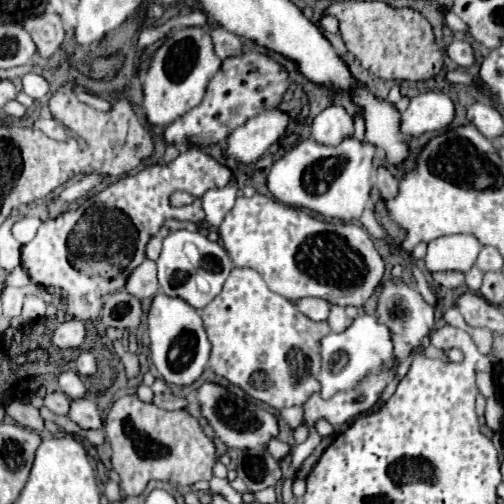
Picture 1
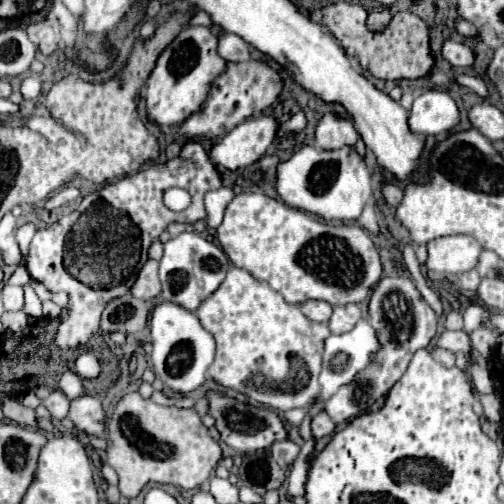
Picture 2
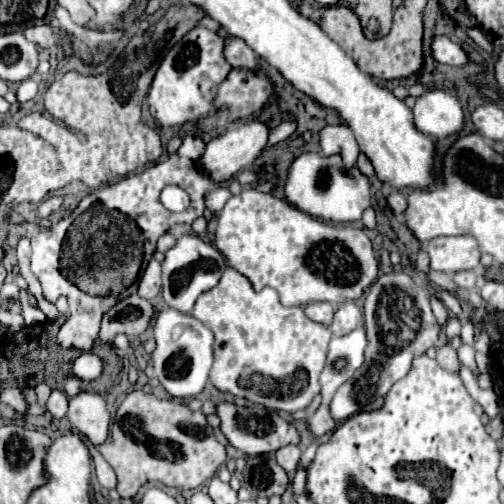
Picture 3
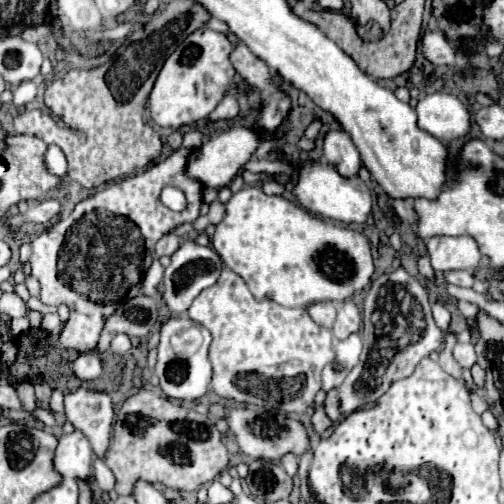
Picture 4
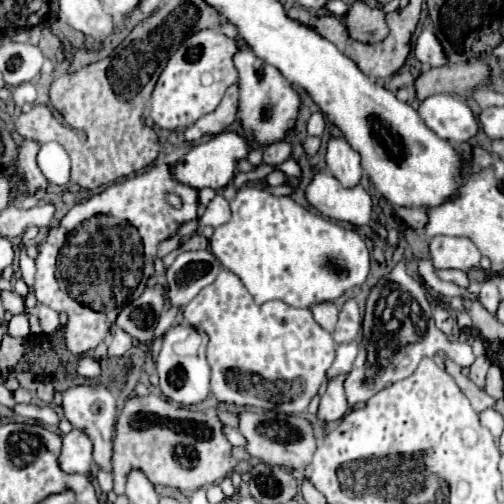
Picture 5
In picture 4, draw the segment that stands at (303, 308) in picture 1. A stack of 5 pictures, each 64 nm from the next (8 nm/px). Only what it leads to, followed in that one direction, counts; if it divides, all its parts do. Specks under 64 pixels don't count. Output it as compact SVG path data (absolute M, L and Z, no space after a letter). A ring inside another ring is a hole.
M318 302L308 306L308 314L312 320L324 328L332 328L334 324L334 304L332 302Z

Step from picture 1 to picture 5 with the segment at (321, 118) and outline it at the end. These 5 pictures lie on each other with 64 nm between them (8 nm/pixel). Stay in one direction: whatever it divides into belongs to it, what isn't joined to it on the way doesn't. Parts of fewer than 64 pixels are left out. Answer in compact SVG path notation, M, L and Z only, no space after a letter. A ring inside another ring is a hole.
M330 138L326 148L326 164L328 164L328 170L346 188L356 186L362 178L360 154L344 138Z

